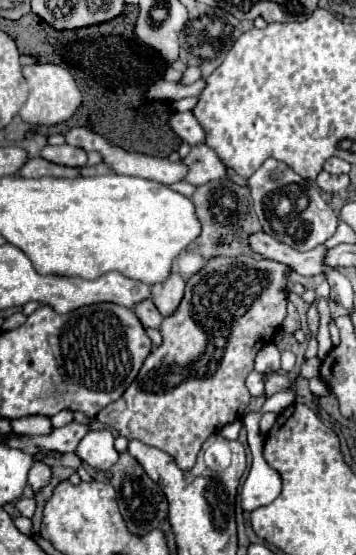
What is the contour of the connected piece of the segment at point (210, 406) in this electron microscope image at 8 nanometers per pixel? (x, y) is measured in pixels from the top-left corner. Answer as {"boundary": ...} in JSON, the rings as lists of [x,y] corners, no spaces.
{"boundary":[[[212,258],[204,270],[188,280],[180,310],[160,324],[162,344],[148,354],[138,378],[126,388],[120,400],[110,402],[98,412],[98,422],[116,428],[128,440],[140,440],[168,452],[182,470],[190,470],[204,440],[220,432],[226,424],[240,420],[248,408],[250,392],[244,382],[254,370],[258,350],[272,340],[286,318],[286,296],[282,288],[286,286],[288,272],[288,266],[268,258]]]}

